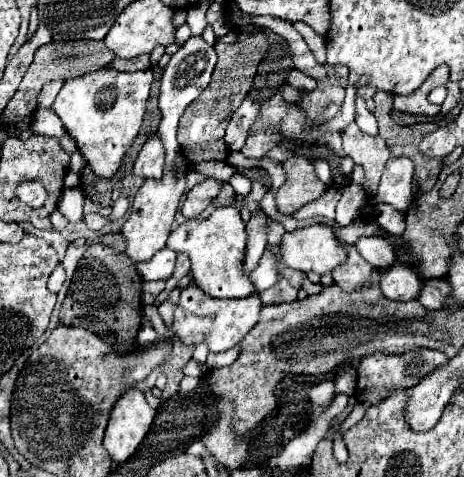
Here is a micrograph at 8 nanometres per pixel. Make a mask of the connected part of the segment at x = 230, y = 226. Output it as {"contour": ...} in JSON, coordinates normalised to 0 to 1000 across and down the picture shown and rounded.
{"contour":[[[509,434],[461,438],[461,447],[457,447],[444,463],[435,463],[435,459],[409,459],[409,463],[392,468],[379,484],[366,488],[358,518],[371,522],[371,526],[397,526],[397,530],[405,530],[405,539],[409,539],[409,547],[414,547],[414,581],[418,581],[422,597],[427,597],[440,614],[448,614],[453,623],[483,627],[483,623],[534,623],[534,618],[556,614],[552,602],[547,602],[547,593],[539,589],[539,577],[526,572],[530,468],[522,463],[517,442],[513,442]]]}

